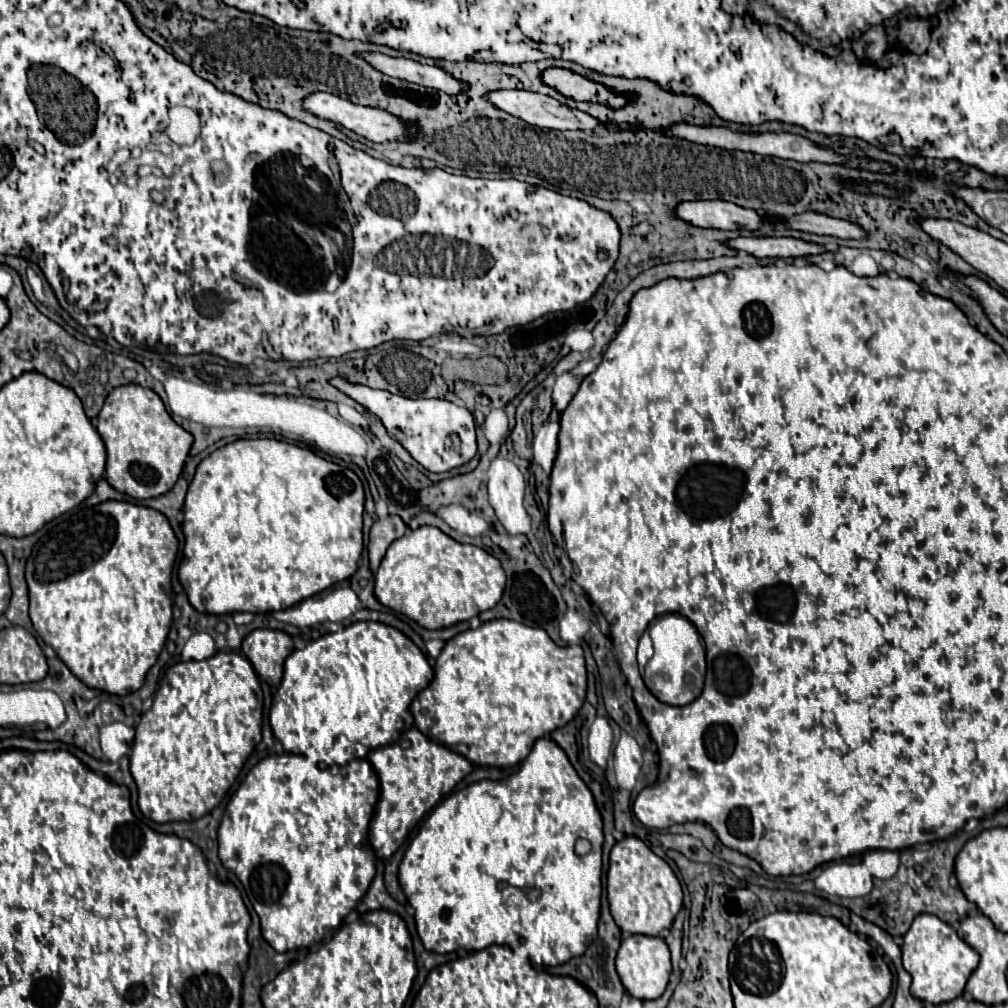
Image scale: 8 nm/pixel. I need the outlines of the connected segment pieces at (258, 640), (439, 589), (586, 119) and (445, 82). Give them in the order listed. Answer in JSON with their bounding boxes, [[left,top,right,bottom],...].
[[242,629,292,685],[374,525,506,629],[488,91,598,131],[362,53,470,95]]

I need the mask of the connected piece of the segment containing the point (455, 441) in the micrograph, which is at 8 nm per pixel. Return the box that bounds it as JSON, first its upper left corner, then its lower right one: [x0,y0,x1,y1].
[330,377,476,471]

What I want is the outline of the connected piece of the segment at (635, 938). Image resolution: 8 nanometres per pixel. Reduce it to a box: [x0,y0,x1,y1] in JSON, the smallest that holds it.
[616,935,672,999]

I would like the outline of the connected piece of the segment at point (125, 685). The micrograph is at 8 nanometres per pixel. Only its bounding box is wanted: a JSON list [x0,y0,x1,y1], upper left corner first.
[26,499,178,695]

